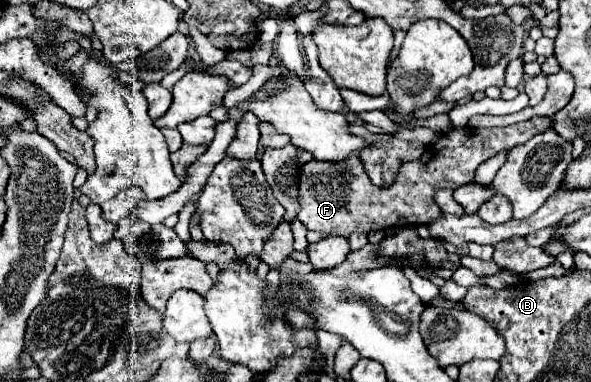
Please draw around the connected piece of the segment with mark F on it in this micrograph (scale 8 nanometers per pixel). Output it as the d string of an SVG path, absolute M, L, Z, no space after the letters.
M533 117L529 121L509 127L493 127L481 131L477 131L475 127L451 129L443 133L435 145L429 145L419 161L403 165L397 181L391 187L375 187L367 177L359 157L349 157L349 161L343 161L341 165L309 161L307 165L303 165L299 177L301 211L297 219L309 231L341 237L347 237L349 233L381 231L387 227L433 223L443 213L433 199L439 189L455 191L457 187L471 183L477 167L489 157L503 149L513 149L515 145L525 143L533 135L545 131L549 125L549 117Z

